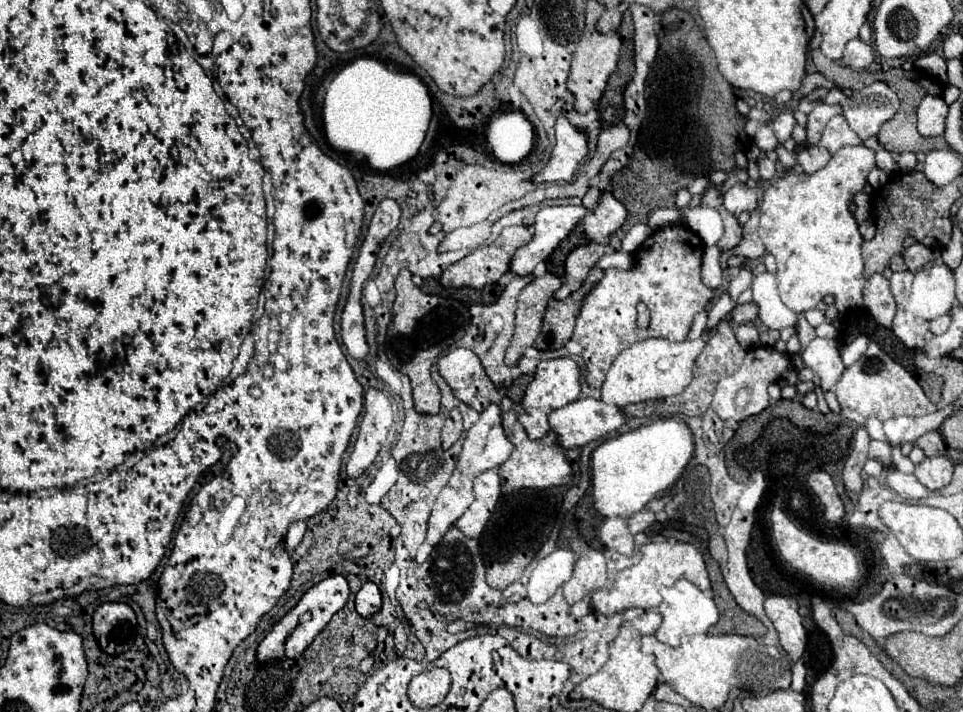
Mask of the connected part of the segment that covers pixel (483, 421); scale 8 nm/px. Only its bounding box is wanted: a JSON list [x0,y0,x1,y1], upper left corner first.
[417,404,513,562]

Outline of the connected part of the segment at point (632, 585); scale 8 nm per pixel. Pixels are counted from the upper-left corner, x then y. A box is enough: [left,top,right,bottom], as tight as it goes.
[591,540,711,616]

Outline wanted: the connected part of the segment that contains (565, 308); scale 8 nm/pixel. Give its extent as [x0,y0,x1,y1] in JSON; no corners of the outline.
[535,268,603,350]

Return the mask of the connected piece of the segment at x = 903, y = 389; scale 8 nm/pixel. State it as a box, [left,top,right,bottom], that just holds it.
[835,344,939,420]

